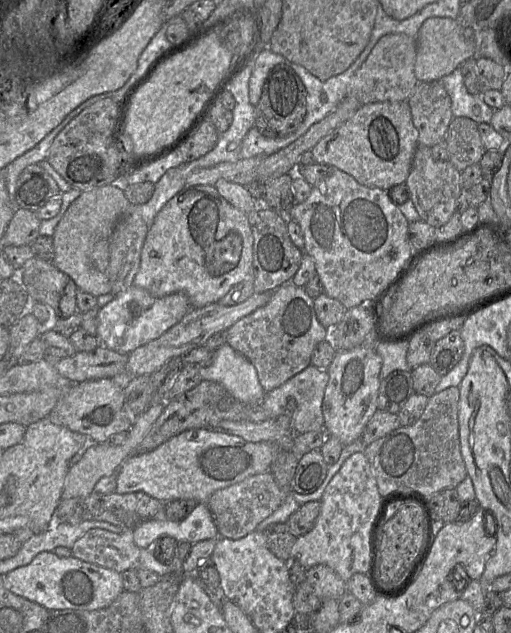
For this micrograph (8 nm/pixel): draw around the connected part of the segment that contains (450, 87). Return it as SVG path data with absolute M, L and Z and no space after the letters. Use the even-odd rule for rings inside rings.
M460 67L442 77L438 82L442 84L450 97L453 117L469 118L477 124L490 124L494 110L483 102L480 95L468 93Z

